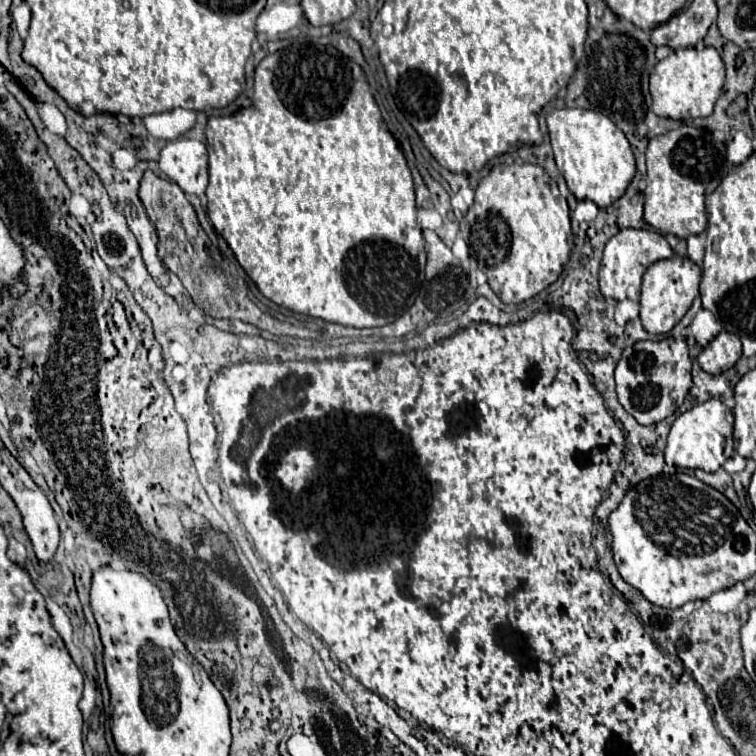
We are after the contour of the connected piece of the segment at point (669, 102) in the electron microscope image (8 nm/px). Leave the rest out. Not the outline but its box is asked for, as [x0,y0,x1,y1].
[650,49,724,119]

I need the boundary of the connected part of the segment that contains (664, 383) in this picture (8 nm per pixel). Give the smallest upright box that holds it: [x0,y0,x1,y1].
[616,337,692,425]

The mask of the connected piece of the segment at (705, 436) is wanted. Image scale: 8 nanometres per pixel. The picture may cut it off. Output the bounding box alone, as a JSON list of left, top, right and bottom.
[664,399,734,473]

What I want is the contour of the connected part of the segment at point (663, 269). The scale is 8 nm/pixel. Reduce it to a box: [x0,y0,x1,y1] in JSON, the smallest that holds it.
[640,257,702,333]

